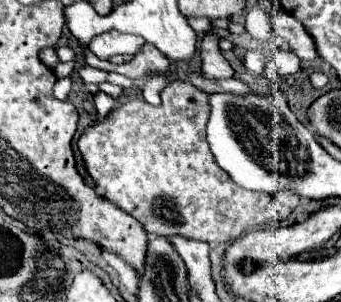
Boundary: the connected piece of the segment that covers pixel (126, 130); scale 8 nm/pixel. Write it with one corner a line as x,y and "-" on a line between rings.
173,81
169,87
165,87
161,97
163,101
159,107
133,97
113,109
107,117
91,121
91,125
79,137
79,151
83,155
87,173
95,179
99,193
131,217
135,217
145,227
147,235
181,235
207,243
233,243
241,235
273,221
279,207
277,199
269,193
241,189
215,163
205,141
205,123
209,117
207,95
191,83

